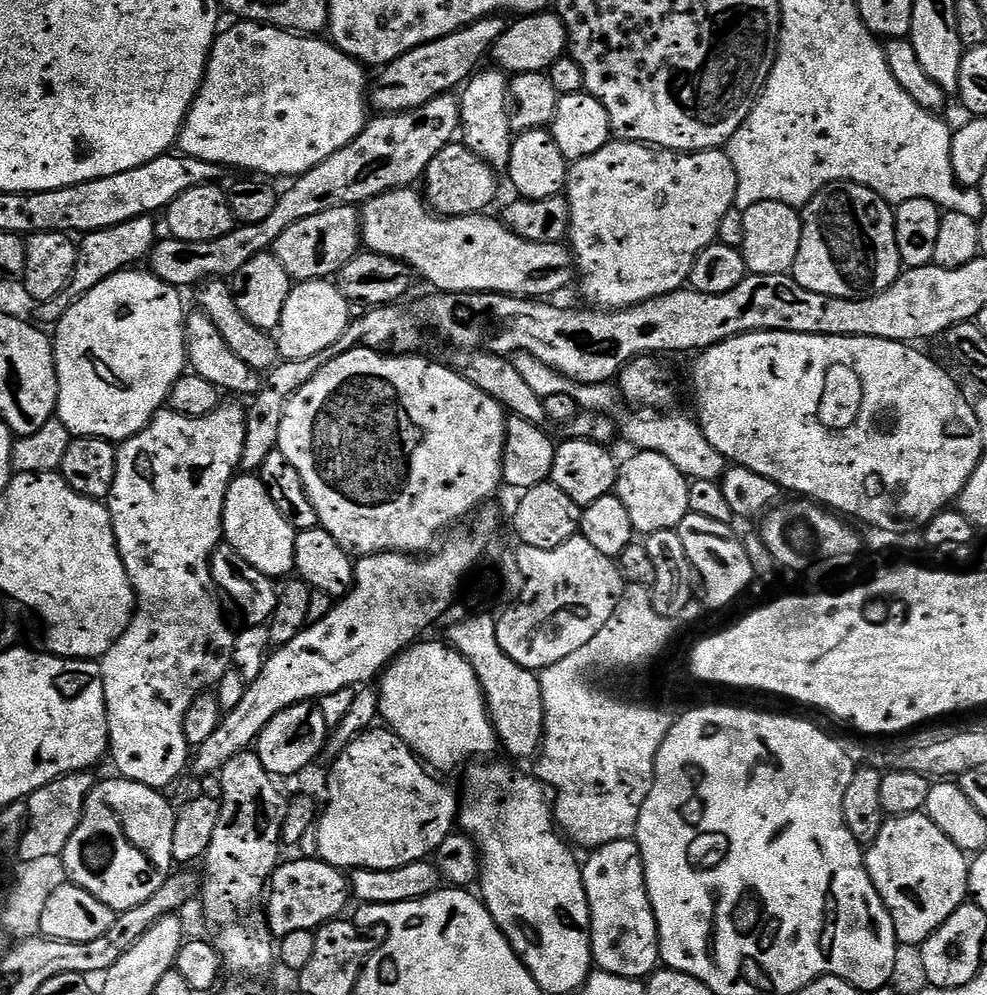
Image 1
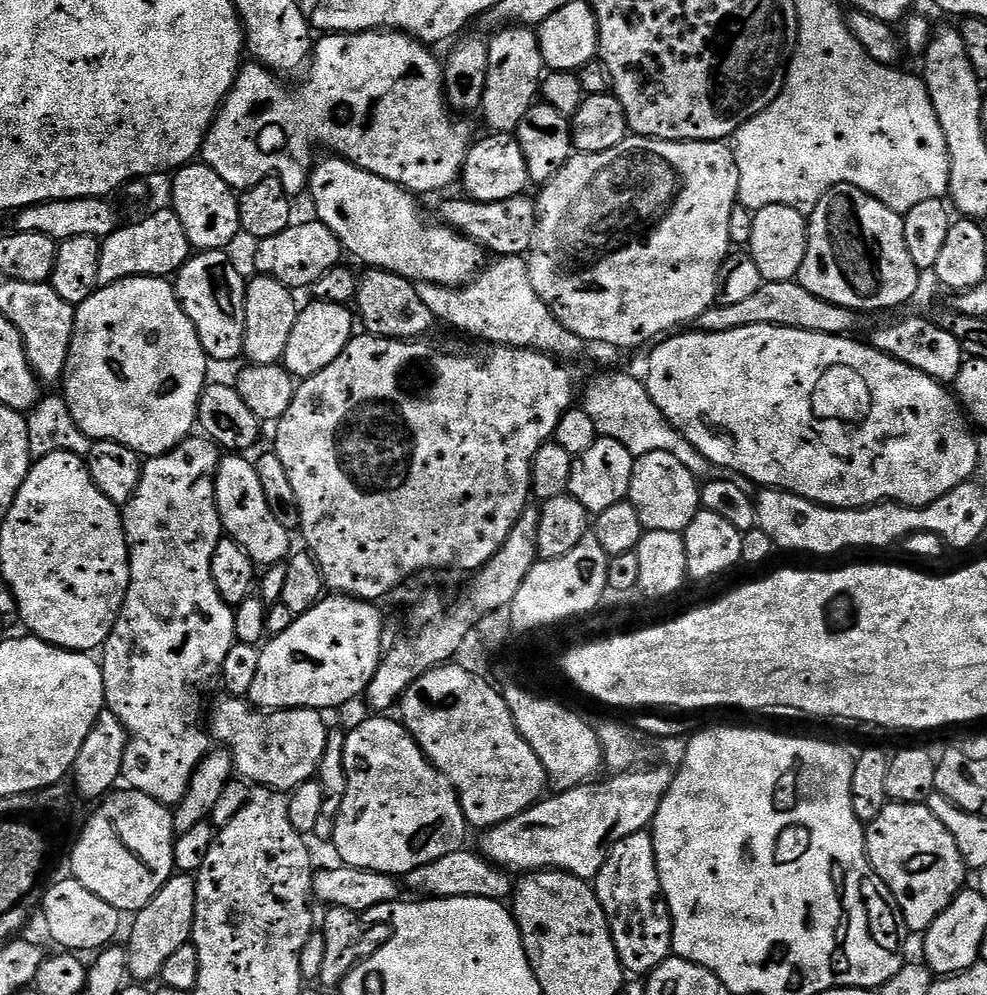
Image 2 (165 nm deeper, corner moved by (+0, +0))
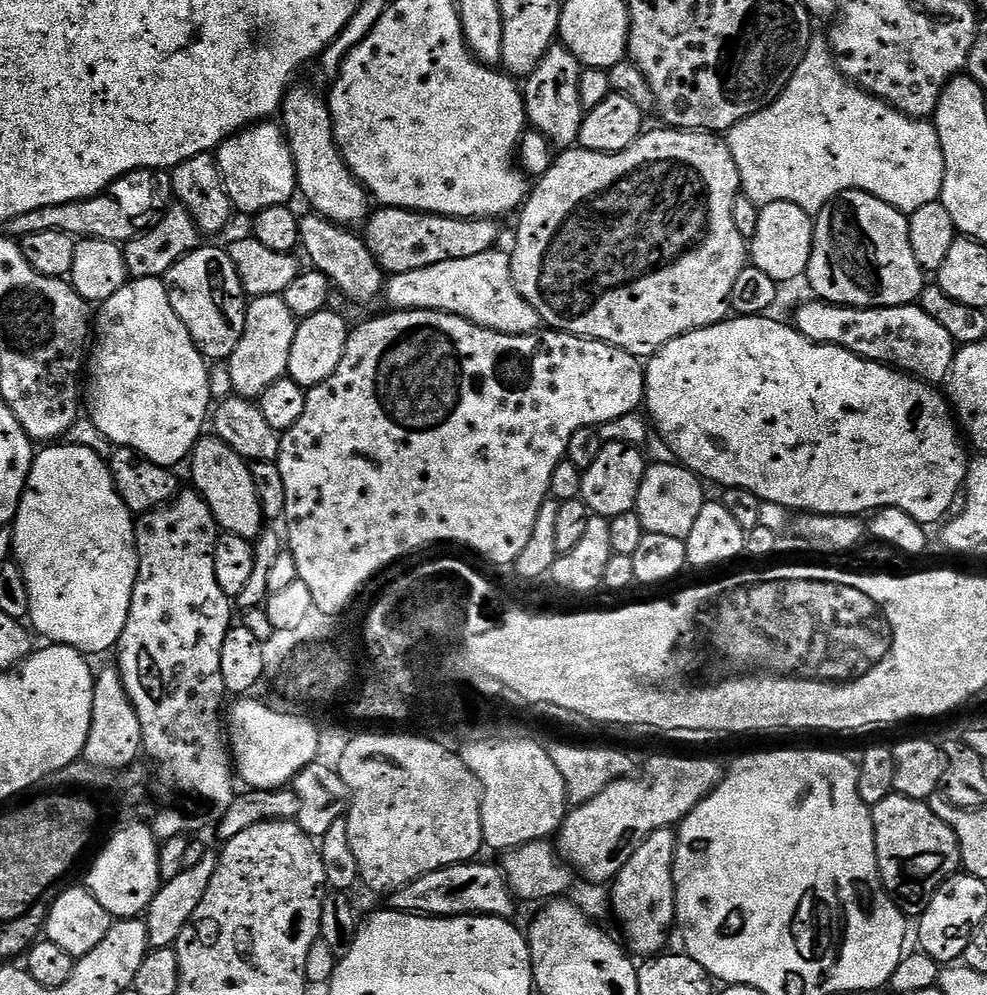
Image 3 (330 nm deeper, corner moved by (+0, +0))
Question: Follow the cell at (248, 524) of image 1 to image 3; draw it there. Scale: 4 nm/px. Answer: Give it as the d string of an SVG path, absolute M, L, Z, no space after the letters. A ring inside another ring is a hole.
M215 434L205 435L196 443L190 457L192 464L192 480L195 491L210 506L217 525L230 534L238 534L253 542L266 527L262 514L262 506L258 502L258 494L254 490L254 478L250 478L249 461L244 460L226 442L222 442Z

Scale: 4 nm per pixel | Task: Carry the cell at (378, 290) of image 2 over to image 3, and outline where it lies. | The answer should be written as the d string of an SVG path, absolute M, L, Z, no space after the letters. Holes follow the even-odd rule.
M307 213L308 216L303 215L300 219L300 240L301 249L305 251L310 258L311 264L317 271L323 272L326 277L338 289L348 298L356 300L358 302L366 302L379 293L383 293L386 276L379 265L371 250L369 250L365 239L358 233L358 235L352 233L351 229L344 227L341 224L336 224L332 220L328 220L321 216L319 213Z

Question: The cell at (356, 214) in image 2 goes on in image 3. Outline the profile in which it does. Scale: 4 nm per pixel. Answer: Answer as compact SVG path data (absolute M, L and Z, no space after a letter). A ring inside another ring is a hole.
M293 86L284 95L282 128L286 133L292 161L296 164L296 183L299 195L312 203L313 213L343 226L356 226L369 215L370 196L365 185L348 169L340 145L336 143L334 113L329 101L312 88Z

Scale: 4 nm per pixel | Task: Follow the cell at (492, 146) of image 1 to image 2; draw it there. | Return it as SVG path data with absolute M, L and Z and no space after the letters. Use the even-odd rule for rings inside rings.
M504 26L496 37L488 40L488 69L486 70L486 90L482 94L479 111L484 112L484 120L492 132L515 133L527 112L533 111L532 99L540 96L540 82L546 75L544 59L540 50L540 37L528 26Z

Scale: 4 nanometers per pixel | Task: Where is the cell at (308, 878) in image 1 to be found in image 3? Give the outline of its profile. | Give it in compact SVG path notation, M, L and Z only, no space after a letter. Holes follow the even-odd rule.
M469 862L467 864L451 864L438 870L430 870L416 880L410 881L402 888L397 888L391 893L391 907L397 912L410 912L422 916L503 916L511 917L512 911L518 906L518 900L513 896L508 883L504 880L503 871L492 864Z

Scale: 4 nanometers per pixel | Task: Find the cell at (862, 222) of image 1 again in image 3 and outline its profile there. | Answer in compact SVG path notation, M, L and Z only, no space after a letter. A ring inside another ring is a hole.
M839 192L821 212L815 213L812 230L812 253L808 263L806 281L813 288L819 299L827 300L829 304L847 304L849 308L897 308L903 304L916 304L920 299L920 292L926 287L926 273L918 266L918 258L914 258L914 246L910 246L910 226L908 216L894 206L874 198L868 192Z

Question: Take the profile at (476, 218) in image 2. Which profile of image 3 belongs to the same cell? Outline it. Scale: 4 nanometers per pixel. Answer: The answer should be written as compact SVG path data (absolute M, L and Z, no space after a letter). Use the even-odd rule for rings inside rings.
M379 207L373 211L365 223L364 239L383 271L396 275L407 270L416 270L422 266L430 266L438 262L446 262L454 258L474 258L474 254L493 251L500 240L501 221L486 216L473 216L467 220L462 216L439 216L433 212L414 212L409 208Z

